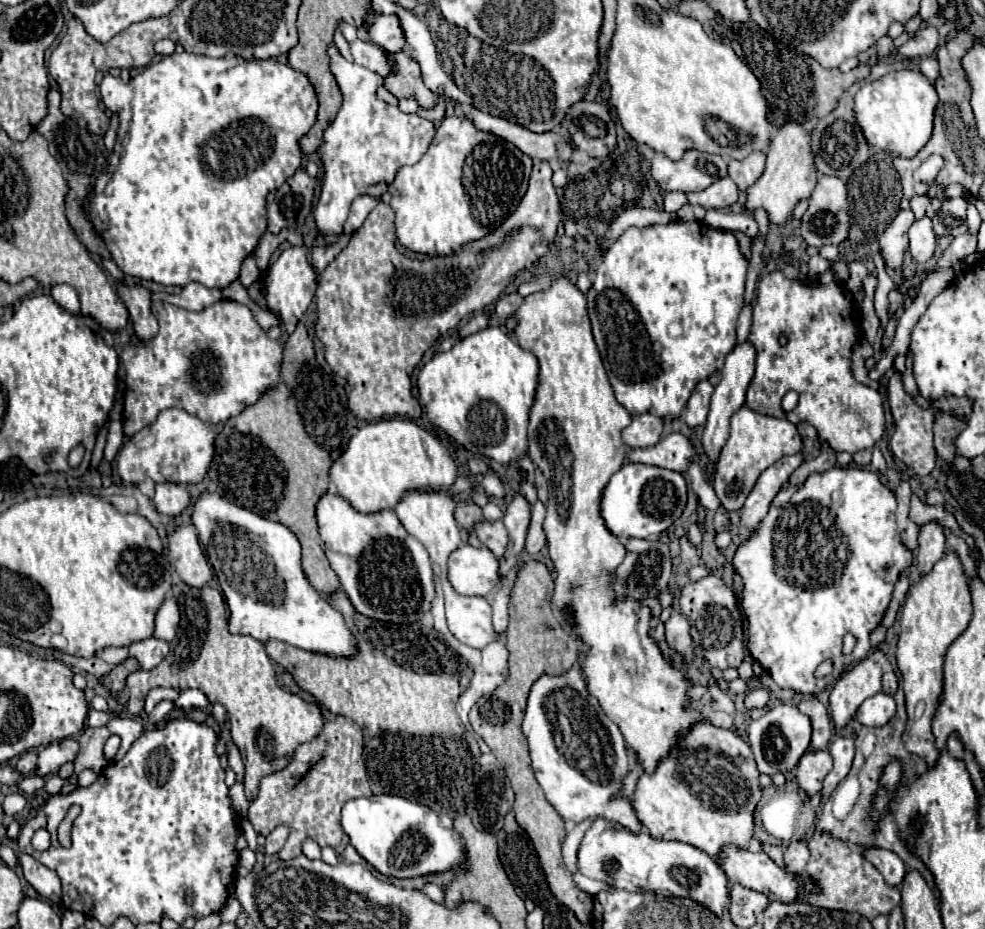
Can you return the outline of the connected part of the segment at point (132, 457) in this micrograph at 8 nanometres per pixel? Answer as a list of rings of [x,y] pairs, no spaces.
[[[182,409],[162,411],[154,423],[154,427],[148,425],[122,447],[118,455],[118,473],[122,481],[132,485],[140,485],[146,479],[152,479],[154,483],[200,483],[212,463],[218,429]]]

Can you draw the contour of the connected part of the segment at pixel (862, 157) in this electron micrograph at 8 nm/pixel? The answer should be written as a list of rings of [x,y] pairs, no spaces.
[[[858,85],[850,87],[842,99],[840,105],[826,117],[818,119],[814,131],[812,131],[812,147],[814,147],[814,159],[816,159],[816,169],[818,173],[824,175],[832,175],[838,177],[842,181],[848,181],[850,175],[854,175],[854,171],[858,167],[862,167],[862,163],[866,163],[872,157],[872,149],[866,143],[862,129],[858,127],[856,115],[854,115],[854,95],[858,91]]]

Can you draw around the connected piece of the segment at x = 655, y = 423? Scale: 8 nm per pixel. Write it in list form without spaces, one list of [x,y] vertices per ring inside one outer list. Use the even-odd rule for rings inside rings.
[[[650,413],[638,415],[632,419],[632,423],[622,431],[622,441],[634,449],[634,447],[654,447],[658,439],[662,439],[662,419],[654,417]]]

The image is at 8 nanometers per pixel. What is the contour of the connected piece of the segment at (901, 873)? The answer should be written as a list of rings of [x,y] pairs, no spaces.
[[[866,849],[864,857],[882,873],[882,877],[886,879],[888,885],[892,885],[892,887],[902,885],[902,881],[906,877],[906,867],[896,853],[886,851],[886,849]]]

